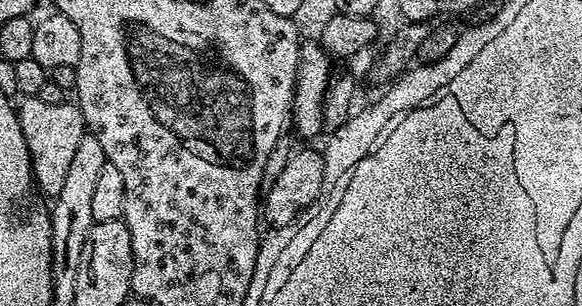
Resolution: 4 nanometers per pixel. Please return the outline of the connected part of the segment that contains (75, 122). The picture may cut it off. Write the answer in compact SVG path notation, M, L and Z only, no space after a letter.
M37 97L25 98L17 106L20 131L24 131L24 143L28 143L30 152L30 170L34 173L34 184L37 192L53 199L60 195L64 187L68 166L72 163L76 147L80 139L87 136L86 120L83 119L77 104L44 103L44 99Z

